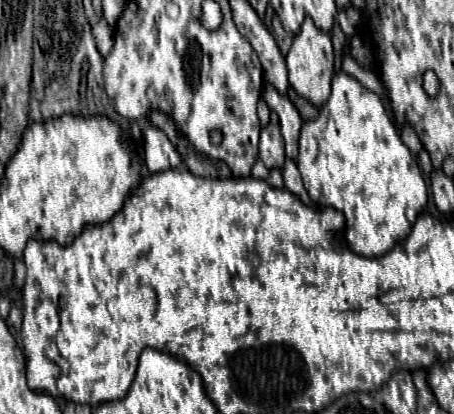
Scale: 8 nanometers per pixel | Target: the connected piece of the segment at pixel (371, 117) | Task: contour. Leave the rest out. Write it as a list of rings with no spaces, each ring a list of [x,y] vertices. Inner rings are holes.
[[[343,71],[337,73],[331,81],[331,95],[325,107],[315,119],[305,121],[301,127],[297,167],[313,203],[325,203],[337,211],[343,211],[345,239],[359,255],[379,257],[391,251],[395,243],[403,241],[411,233],[413,223],[427,203],[427,185],[421,175],[417,157],[401,141],[399,131],[391,123],[383,101],[379,95],[365,89],[355,77]]]

